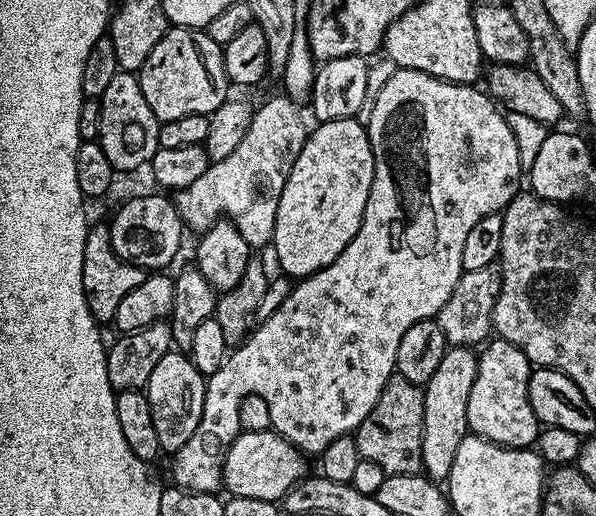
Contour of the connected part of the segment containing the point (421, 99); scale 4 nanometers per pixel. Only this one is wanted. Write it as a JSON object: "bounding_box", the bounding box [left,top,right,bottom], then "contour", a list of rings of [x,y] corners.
{"bounding_box":[174,67,522,493],"contour":[[[405,67],[399,68],[395,73],[394,77],[390,77],[390,81],[386,81],[386,85],[382,85],[382,93],[378,93],[378,101],[374,101],[374,110],[370,112],[370,121],[367,123],[368,128],[368,140],[372,146],[372,152],[374,153],[374,181],[372,182],[372,188],[370,189],[370,197],[368,198],[368,204],[364,210],[364,216],[362,217],[362,225],[358,229],[358,233],[350,241],[350,245],[346,245],[346,249],[342,249],[342,253],[338,253],[338,257],[330,265],[326,265],[321,271],[316,271],[313,275],[301,278],[299,282],[295,284],[290,293],[290,297],[286,297],[286,301],[282,301],[282,305],[278,310],[269,317],[269,319],[263,320],[229,354],[228,360],[222,365],[222,369],[218,369],[218,373],[207,376],[206,382],[208,388],[206,389],[206,401],[204,402],[204,408],[202,409],[202,421],[198,425],[196,430],[196,435],[190,437],[190,441],[186,441],[186,445],[182,445],[180,451],[175,452],[174,459],[176,459],[176,479],[175,482],[179,486],[189,490],[189,491],[207,491],[209,493],[216,493],[221,490],[222,487],[222,460],[224,457],[224,452],[226,450],[226,445],[231,443],[237,435],[240,434],[242,428],[240,426],[240,406],[242,401],[247,397],[247,395],[261,395],[266,401],[266,405],[270,409],[270,421],[272,422],[271,430],[275,431],[277,435],[283,435],[284,438],[292,443],[298,450],[301,451],[305,456],[320,457],[323,451],[328,445],[336,438],[342,438],[343,435],[351,434],[360,427],[362,421],[366,421],[366,417],[374,409],[374,405],[378,401],[378,397],[382,397],[382,389],[387,385],[389,379],[393,378],[394,372],[396,371],[396,358],[398,357],[398,345],[402,345],[402,337],[406,337],[406,329],[410,329],[410,325],[414,325],[418,321],[423,319],[433,318],[440,310],[442,305],[446,305],[446,301],[450,297],[450,293],[454,293],[454,285],[458,285],[461,274],[464,271],[464,266],[462,265],[462,245],[466,245],[466,237],[470,234],[470,229],[474,229],[474,225],[478,225],[478,221],[482,221],[482,217],[487,215],[495,215],[497,213],[503,212],[504,208],[508,206],[508,203],[516,194],[521,190],[522,187],[522,168],[520,162],[518,161],[518,141],[514,141],[514,133],[510,133],[510,125],[508,124],[508,115],[505,114],[503,110],[498,106],[495,99],[491,95],[485,93],[483,90],[479,91],[479,86],[469,85],[466,83],[447,83],[441,79],[435,79],[430,77],[426,73],[421,71],[415,71],[414,69],[406,69]]]}

